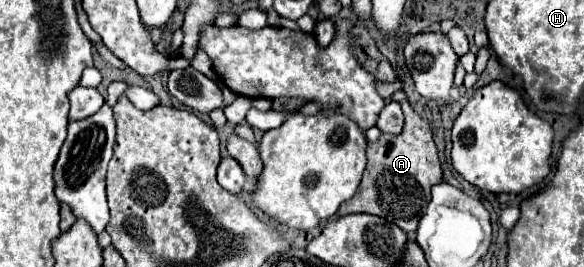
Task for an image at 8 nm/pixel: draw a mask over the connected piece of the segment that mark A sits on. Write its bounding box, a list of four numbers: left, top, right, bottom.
[336,101,442,233]

